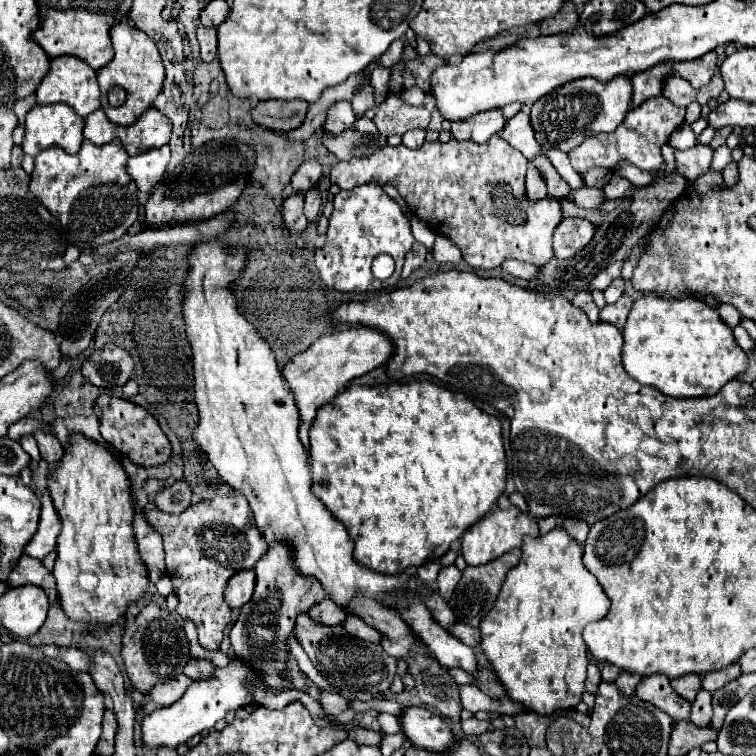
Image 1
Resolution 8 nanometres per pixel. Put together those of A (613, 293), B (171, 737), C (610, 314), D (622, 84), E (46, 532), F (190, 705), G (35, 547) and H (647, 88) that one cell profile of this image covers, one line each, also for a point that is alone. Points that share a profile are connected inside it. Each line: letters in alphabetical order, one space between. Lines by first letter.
A
B F
C
D
E G
H

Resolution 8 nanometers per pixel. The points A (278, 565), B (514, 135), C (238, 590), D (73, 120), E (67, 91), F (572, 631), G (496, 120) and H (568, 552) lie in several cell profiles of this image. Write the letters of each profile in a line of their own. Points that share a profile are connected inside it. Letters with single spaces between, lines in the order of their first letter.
A
B
C
D
E
F H
G

